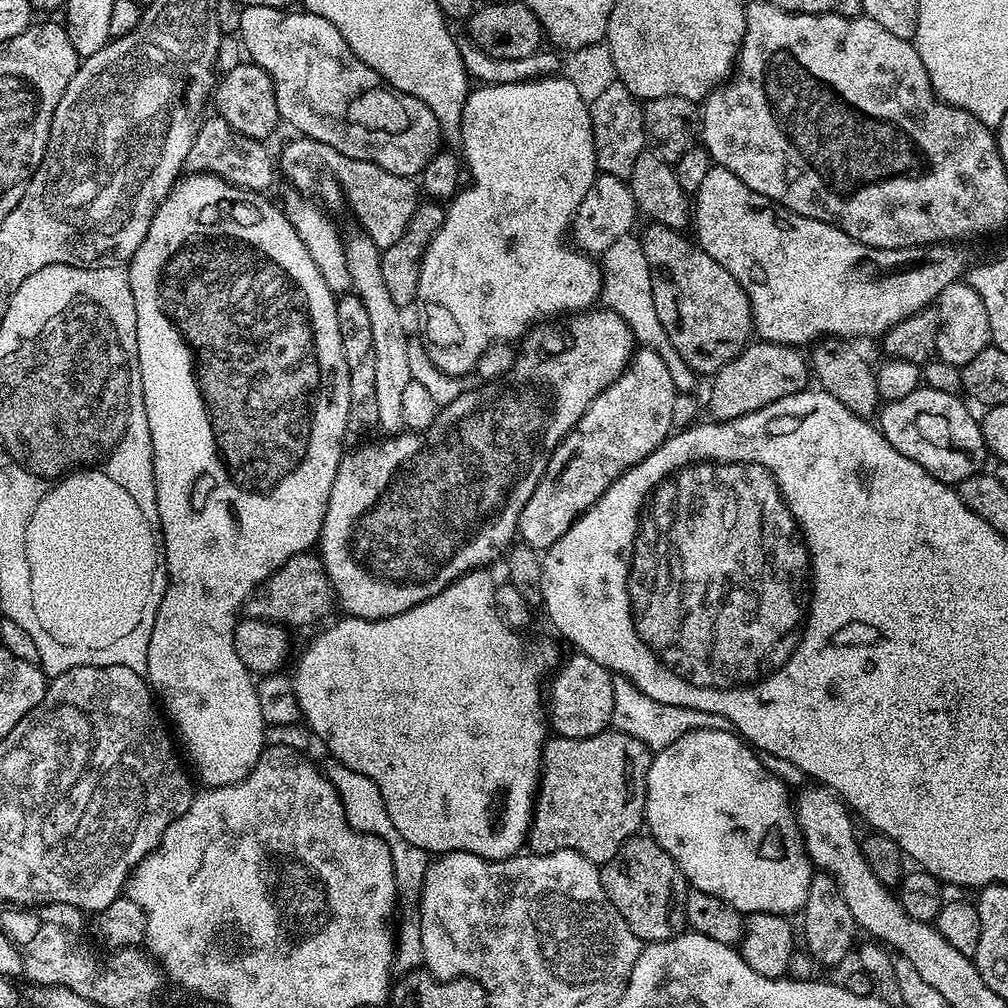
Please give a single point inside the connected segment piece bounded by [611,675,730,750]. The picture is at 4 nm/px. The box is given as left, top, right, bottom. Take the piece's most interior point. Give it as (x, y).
(653, 723)

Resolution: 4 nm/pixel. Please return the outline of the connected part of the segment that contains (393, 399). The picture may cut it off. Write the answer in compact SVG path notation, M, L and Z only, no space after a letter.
M363 234L343 241L346 267L350 270L352 292L366 306L370 321L371 339L374 342L374 395L378 402L378 428L384 434L396 434L404 428L402 422L402 397L405 387L414 378L412 348L408 345L408 328L404 325L405 313L390 298L385 280L382 279L382 249Z

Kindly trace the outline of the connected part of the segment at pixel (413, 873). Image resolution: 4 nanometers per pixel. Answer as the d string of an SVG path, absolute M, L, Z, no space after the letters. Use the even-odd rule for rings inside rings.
M331 759L327 763L327 766L324 766L324 773L331 784L335 786L340 801L343 802L344 816L347 818L348 824L360 832L370 833L372 836L382 838L387 842L388 848L391 850L391 861L394 863L395 870L397 905L400 911L402 910L401 914L399 911L396 918L398 926L396 925L394 934L393 971L400 976L408 972L415 972L423 965L424 960L419 907L425 872L430 863L429 853L410 842L406 842L398 833L386 812L381 791L378 790L377 784L372 779L358 774L357 771L350 770L349 767L342 766L336 760Z

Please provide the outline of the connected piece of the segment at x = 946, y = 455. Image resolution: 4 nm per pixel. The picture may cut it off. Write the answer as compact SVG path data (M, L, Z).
M921 386L906 394L906 398L890 400L883 405L878 430L884 440L890 442L894 450L898 450L900 456L905 456L911 463L922 466L922 470L926 470L944 484L959 486L966 478L977 475L983 469L980 467L984 464L984 456L986 457L980 420L972 417L972 412L967 406L969 407L959 395L942 394L942 390Z

